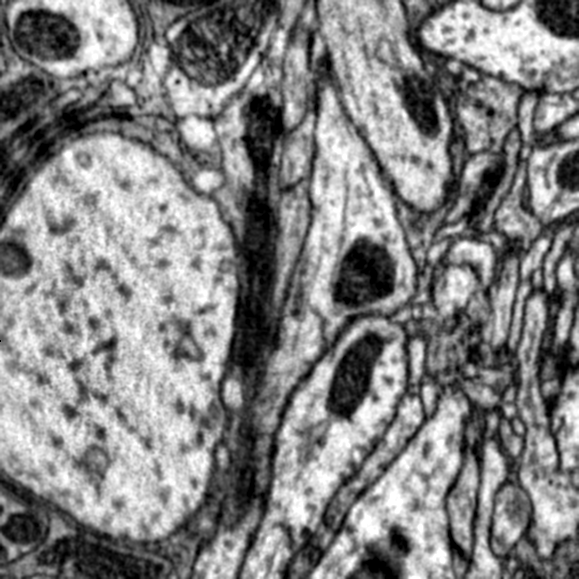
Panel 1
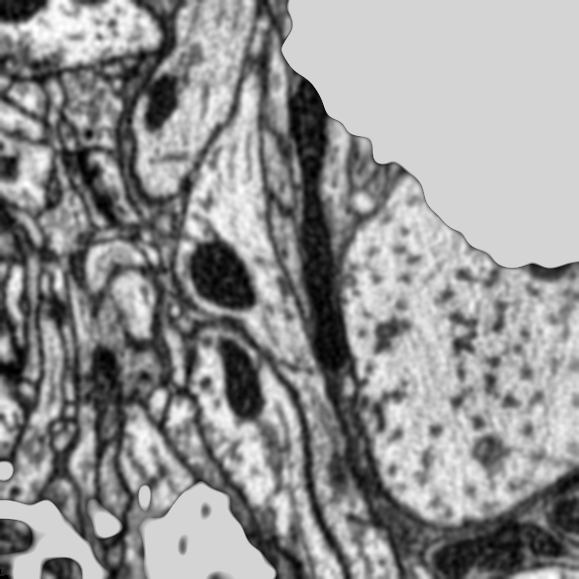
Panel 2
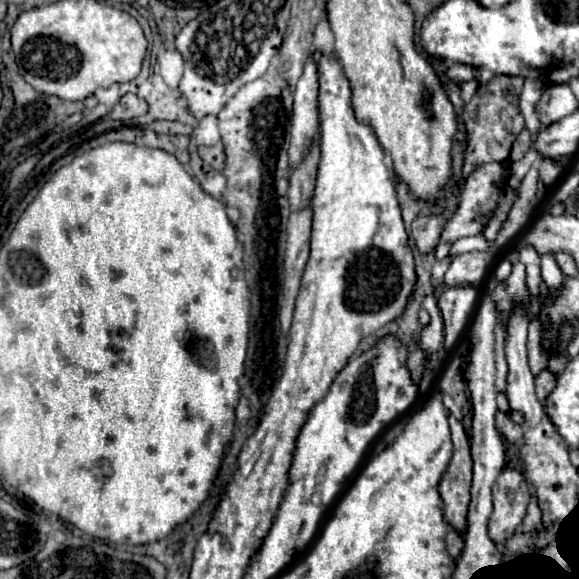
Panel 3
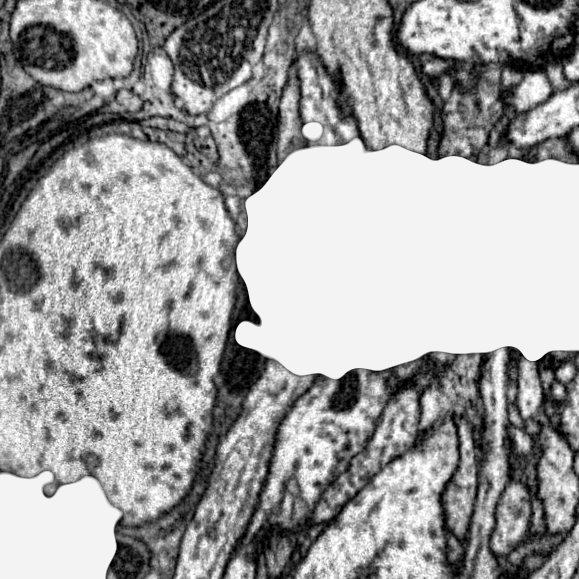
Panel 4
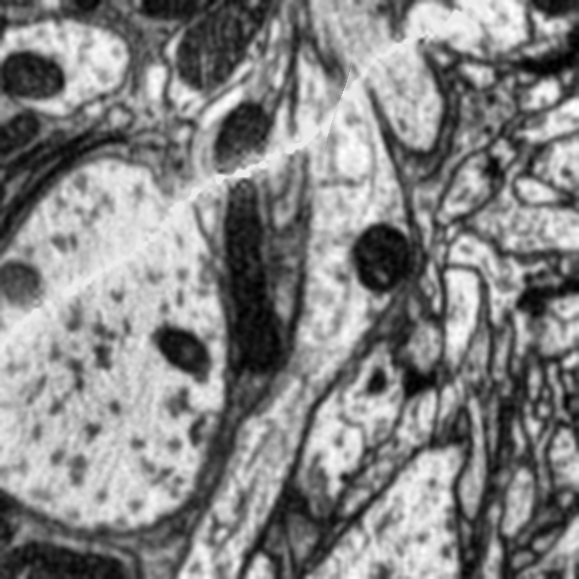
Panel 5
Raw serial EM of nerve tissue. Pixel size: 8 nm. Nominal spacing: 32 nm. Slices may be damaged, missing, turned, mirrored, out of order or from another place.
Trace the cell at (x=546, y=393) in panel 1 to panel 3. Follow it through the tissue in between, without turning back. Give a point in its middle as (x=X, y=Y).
(x=545, y=384)

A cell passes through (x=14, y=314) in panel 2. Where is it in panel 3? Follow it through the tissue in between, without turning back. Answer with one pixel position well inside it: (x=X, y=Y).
(x=551, y=272)

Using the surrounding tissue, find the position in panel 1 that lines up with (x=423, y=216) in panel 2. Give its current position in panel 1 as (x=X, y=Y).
(x=144, y=194)

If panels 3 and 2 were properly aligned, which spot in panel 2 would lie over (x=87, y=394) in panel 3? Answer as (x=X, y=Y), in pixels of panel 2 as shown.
(x=499, y=378)

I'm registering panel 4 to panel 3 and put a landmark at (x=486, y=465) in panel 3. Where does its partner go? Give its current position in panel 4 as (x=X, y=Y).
(x=492, y=477)

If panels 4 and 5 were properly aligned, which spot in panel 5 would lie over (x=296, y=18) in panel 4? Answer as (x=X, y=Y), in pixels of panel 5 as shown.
(x=297, y=14)

